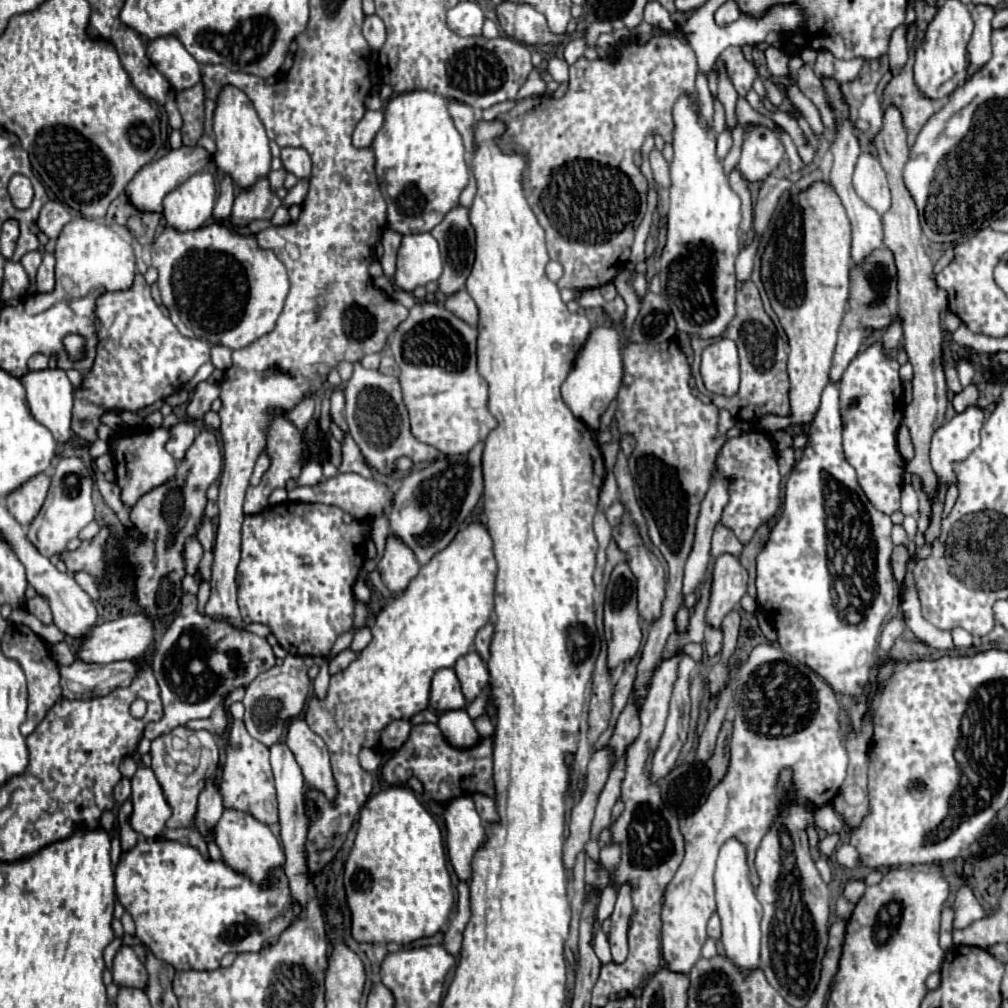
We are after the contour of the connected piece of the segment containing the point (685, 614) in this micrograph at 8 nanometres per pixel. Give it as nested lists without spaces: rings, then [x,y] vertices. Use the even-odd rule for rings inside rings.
[[[682,604],[678,608],[678,614],[676,614],[676,630],[678,632],[686,632],[688,630],[688,620],[690,620],[690,610]]]

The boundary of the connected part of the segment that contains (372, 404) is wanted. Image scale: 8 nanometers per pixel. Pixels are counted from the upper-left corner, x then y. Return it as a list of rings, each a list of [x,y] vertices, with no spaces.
[[[354,362],[354,374],[344,386],[346,394],[346,424],[350,430],[350,436],[358,444],[364,460],[370,468],[378,470],[384,476],[390,476],[396,470],[398,458],[406,456],[412,462],[434,462],[438,456],[438,450],[418,442],[410,434],[408,424],[408,412],[402,402],[402,390],[400,382],[394,376],[386,376],[378,370],[368,370],[362,366],[362,362]]]

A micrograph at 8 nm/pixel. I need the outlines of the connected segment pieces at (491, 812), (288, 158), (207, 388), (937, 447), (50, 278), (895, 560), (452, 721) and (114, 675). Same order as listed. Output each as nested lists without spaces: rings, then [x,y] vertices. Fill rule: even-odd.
[[[474,794],[472,798],[474,798],[474,802],[476,802],[476,810],[478,810],[478,814],[480,814],[480,818],[482,818],[484,822],[488,822],[488,824],[490,824],[490,822],[498,822],[496,804],[494,804],[492,798],[482,796],[482,794]]]
[[[292,146],[282,148],[282,164],[296,178],[310,178],[312,162],[310,162],[310,154],[304,148],[292,148]]]
[[[200,382],[196,386],[196,392],[192,394],[188,406],[186,406],[186,414],[190,420],[202,420],[206,412],[210,412],[210,404],[220,396],[220,386],[218,384],[208,384],[208,382]]]
[[[968,406],[964,412],[956,414],[950,422],[936,430],[930,448],[930,460],[940,482],[956,482],[952,464],[964,460],[980,444],[980,428],[984,418],[984,408]]]
[[[44,254],[42,258],[42,264],[38,268],[38,276],[36,276],[36,286],[38,286],[38,292],[50,292],[54,290],[54,254]]]
[[[894,546],[894,552],[892,552],[892,570],[894,570],[894,578],[900,584],[900,592],[902,592],[902,582],[906,578],[908,562],[910,562],[908,548],[906,546]]]
[[[464,708],[442,712],[438,718],[438,728],[454,748],[470,748],[480,740],[474,722]]]
[[[76,660],[72,666],[60,668],[60,674],[62,674],[62,686],[66,686],[70,678],[70,682],[78,682],[86,688],[100,686],[100,696],[106,696],[114,688],[130,686],[130,682],[136,676],[136,664],[134,660],[122,660],[110,664],[86,664],[82,660]]]

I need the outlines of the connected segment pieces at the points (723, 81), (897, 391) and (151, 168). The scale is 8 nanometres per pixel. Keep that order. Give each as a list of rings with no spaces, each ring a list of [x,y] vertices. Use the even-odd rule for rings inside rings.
[[[718,62],[718,66],[720,66],[720,84],[718,84],[718,100],[722,102],[722,106],[724,106],[724,112],[726,112],[726,128],[728,130],[734,130],[736,128],[736,100],[738,100],[738,96],[736,96],[736,90],[732,88],[732,84],[728,82],[728,78],[726,78],[726,70],[722,68],[722,64]]]
[[[872,342],[862,352],[856,354],[856,358],[850,362],[850,366],[844,370],[840,380],[840,414],[842,414],[842,426],[844,426],[844,454],[848,464],[858,474],[858,484],[864,490],[866,498],[872,502],[872,506],[884,514],[892,514],[900,508],[900,490],[902,490],[902,474],[906,462],[902,460],[900,452],[896,450],[896,432],[902,420],[902,380],[898,376],[900,364],[896,358],[890,358],[884,350],[882,342]]]
[[[182,146],[176,150],[170,150],[164,158],[146,164],[128,184],[128,192],[130,192],[130,202],[144,212],[162,212],[162,200],[168,192],[172,192],[176,186],[180,186],[182,182],[186,182],[192,174],[204,170],[210,162],[210,154],[208,150],[204,150],[202,146]]]

